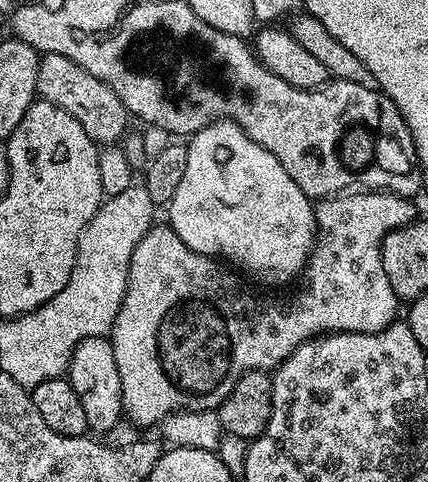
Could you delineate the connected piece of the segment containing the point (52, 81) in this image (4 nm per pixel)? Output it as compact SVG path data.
M45 52L40 55L35 91L38 99L47 100L77 118L85 134L89 134L89 138L94 140L96 145L111 146L122 141L123 133L129 127L127 107L123 105L121 98L117 98L117 94L113 94L109 85L101 82L101 78L93 78L89 70L77 66L77 62L61 54Z

